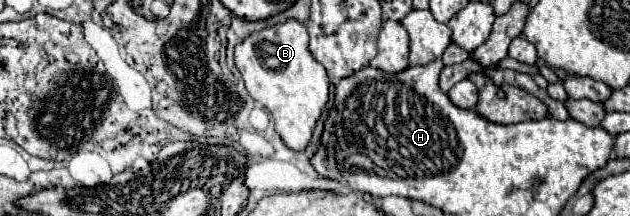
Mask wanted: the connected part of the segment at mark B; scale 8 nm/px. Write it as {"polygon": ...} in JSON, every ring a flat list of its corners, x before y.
{"polygon":[[287,20,285,24,251,34,235,48,235,64,243,76,249,96,271,112,275,130,285,146,297,152,305,150,317,120,329,102,331,84,323,64,309,52,309,34,305,24]]}

